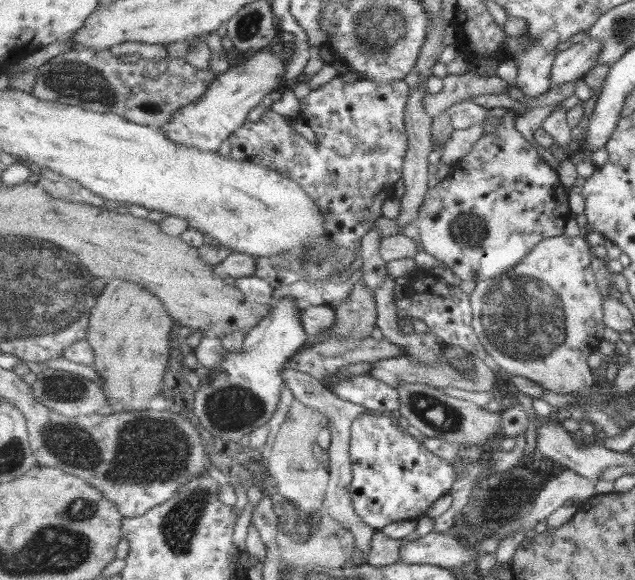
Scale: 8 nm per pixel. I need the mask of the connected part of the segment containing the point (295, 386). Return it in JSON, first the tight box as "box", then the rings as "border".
{"box":[282,368,377,554],"border":[[[290,368],[282,370],[283,380],[286,386],[292,391],[292,394],[304,405],[311,409],[317,410],[324,414],[330,425],[328,426],[331,432],[331,443],[328,448],[330,456],[330,480],[326,489],[325,498],[321,504],[321,510],[332,517],[335,525],[343,526],[355,535],[357,549],[368,554],[372,548],[372,539],[377,530],[369,527],[357,515],[353,499],[350,495],[350,488],[353,482],[352,462],[350,455],[350,442],[352,439],[352,424],[353,421],[366,413],[366,408],[361,405],[343,400],[333,391],[325,386],[324,382],[317,380],[313,375],[306,372]]]}

